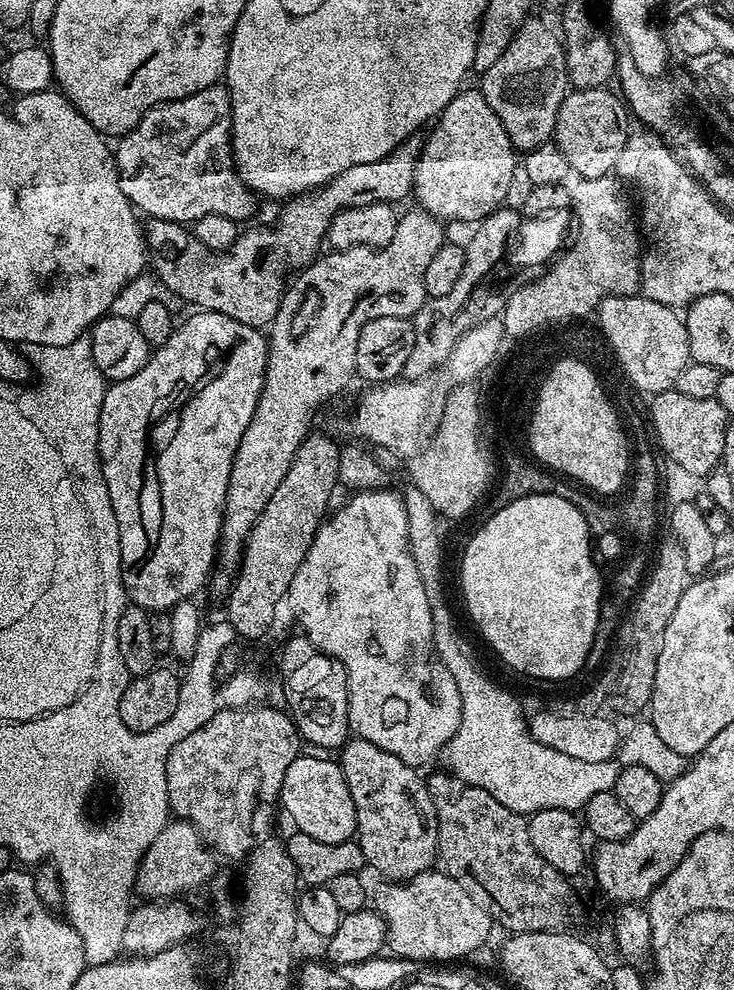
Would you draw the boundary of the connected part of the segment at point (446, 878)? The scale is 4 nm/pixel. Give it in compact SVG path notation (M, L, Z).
M436 871L423 872L412 880L385 883L383 885L385 888L377 894L374 908L384 919L384 925L388 931L386 948L393 957L417 962L460 960L463 956L478 951L487 942L492 928L494 929L493 906L486 890L482 890L482 886L478 886L478 882L473 880L467 885L460 880L455 880L453 876L448 875L447 871Z

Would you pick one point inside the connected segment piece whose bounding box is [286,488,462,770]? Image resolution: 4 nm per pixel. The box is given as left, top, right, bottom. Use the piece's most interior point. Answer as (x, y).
(358, 595)

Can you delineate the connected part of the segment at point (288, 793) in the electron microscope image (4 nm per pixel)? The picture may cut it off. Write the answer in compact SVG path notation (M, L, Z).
M301 754L290 762L286 778L282 778L282 790L278 801L279 807L293 820L295 831L310 834L318 842L346 842L356 834L356 815L354 798L350 798L350 786L346 786L344 771L335 759L327 760L327 755Z

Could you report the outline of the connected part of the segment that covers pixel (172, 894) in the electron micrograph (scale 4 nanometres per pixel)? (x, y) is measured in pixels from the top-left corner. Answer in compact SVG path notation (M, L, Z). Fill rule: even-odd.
M179 818L169 822L162 830L154 844L146 850L137 870L135 891L141 892L141 897L152 902L164 902L169 898L180 898L183 892L199 886L203 880L208 880L215 870L216 864L212 861L213 853L200 836L200 831Z

